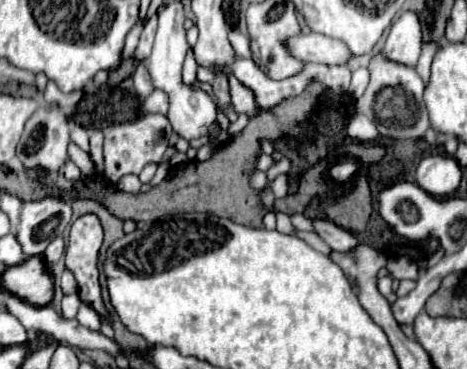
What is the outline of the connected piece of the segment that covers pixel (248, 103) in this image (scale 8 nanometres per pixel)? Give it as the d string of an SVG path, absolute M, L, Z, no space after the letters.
M214 65L212 67L212 73L220 75L224 73L228 77L228 87L230 87L230 99L234 103L234 109L240 111L240 113L246 113L250 119L260 115L260 107L256 105L256 97L254 97L254 91L250 87L246 87L244 83L240 83L234 73L228 69L228 67L220 67L220 65Z

